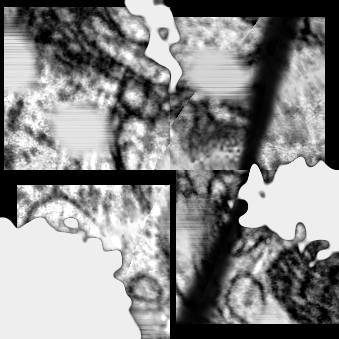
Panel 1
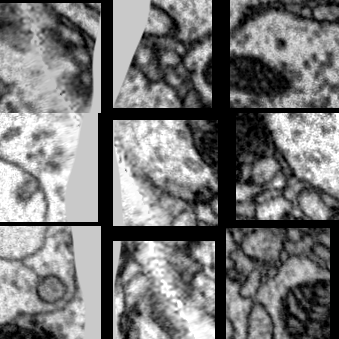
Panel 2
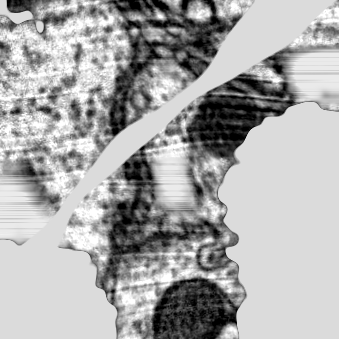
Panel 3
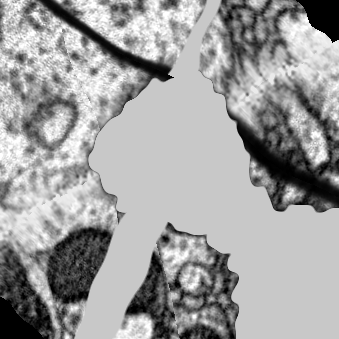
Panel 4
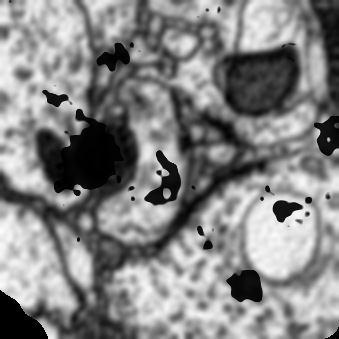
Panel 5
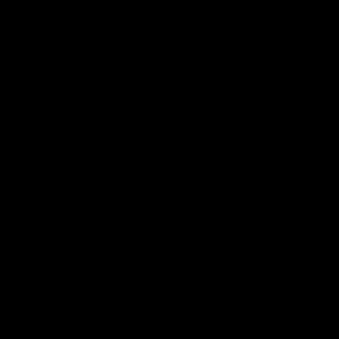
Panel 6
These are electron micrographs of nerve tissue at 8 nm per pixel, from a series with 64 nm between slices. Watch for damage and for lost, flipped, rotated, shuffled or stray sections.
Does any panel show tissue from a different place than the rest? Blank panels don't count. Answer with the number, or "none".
none

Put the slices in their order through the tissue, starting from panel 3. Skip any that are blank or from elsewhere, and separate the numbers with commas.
3, 4, 5, 1, 2

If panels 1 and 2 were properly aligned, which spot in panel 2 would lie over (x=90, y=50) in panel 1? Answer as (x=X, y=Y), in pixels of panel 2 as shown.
(x=60, y=17)

